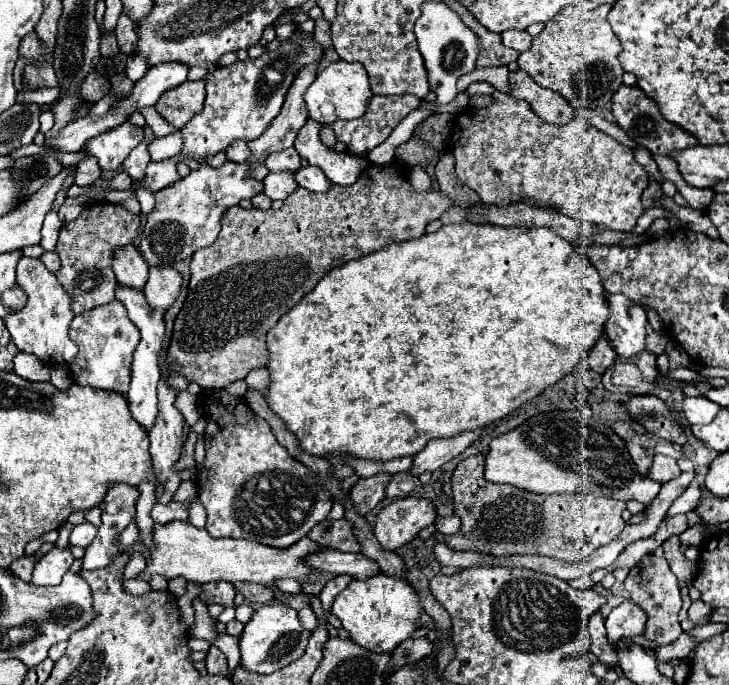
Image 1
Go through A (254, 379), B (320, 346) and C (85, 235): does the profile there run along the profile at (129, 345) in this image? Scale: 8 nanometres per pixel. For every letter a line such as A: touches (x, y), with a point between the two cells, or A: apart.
A: apart
B: apart
C: touches (95, 306)

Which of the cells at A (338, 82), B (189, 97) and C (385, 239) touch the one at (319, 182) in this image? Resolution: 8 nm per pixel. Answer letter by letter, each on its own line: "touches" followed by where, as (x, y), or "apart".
A: apart
B: apart
C: touches (313, 191)

